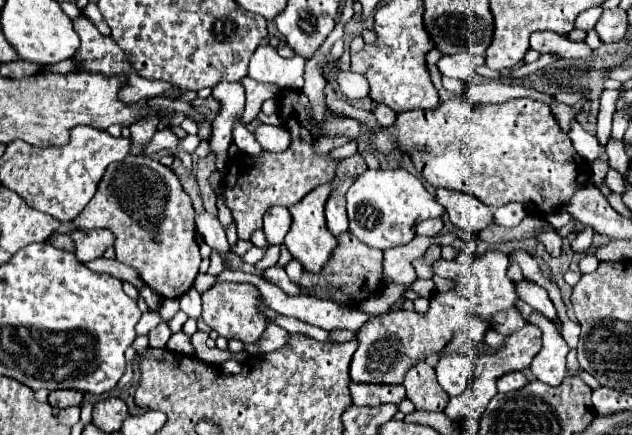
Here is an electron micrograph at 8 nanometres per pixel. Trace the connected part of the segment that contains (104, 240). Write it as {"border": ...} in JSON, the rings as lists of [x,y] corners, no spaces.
{"border":[[[92,229],[92,231],[72,231],[74,241],[74,257],[80,263],[88,263],[92,259],[102,257],[102,253],[113,245],[114,235],[107,229]]]}

